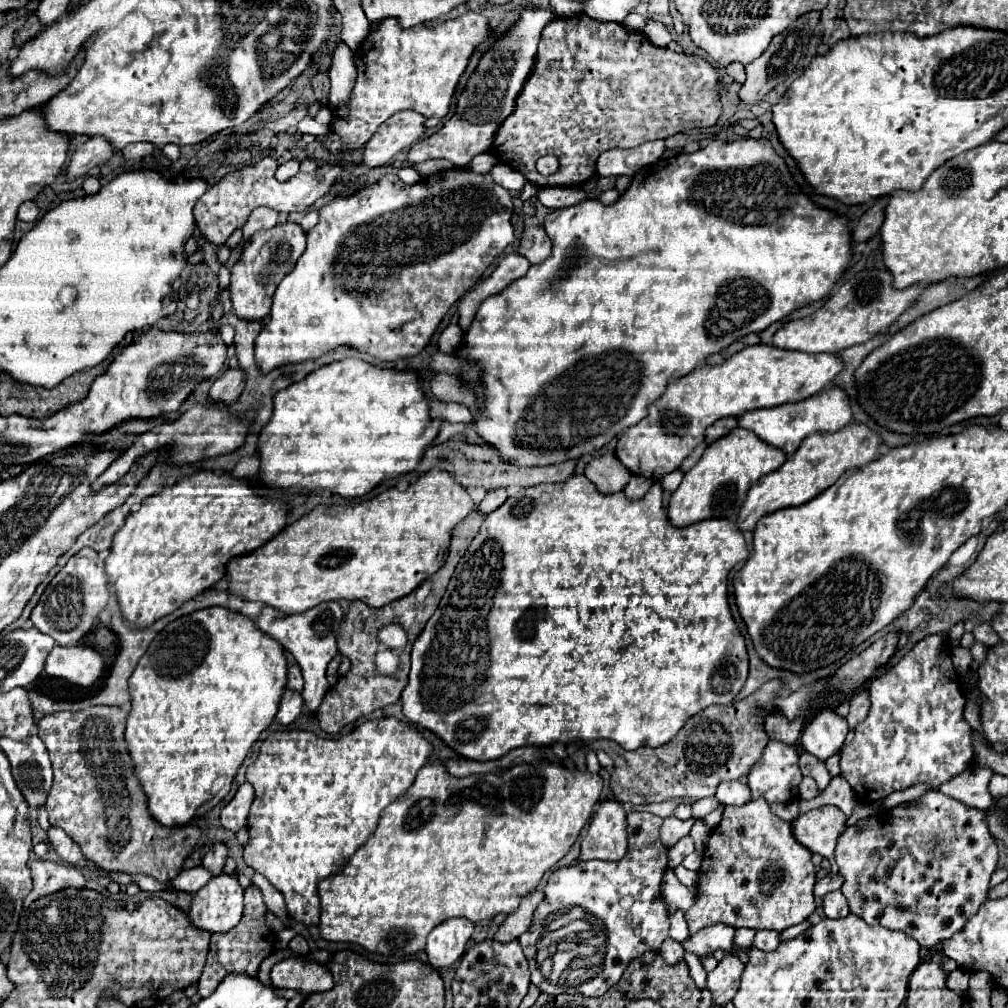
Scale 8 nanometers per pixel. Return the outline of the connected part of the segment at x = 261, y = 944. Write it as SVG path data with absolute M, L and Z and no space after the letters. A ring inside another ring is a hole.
M249 886L245 890L245 910L239 926L225 934L211 934L211 944L209 944L209 954L207 954L207 964L203 968L203 974L197 982L197 994L199 996L209 996L215 992L217 984L229 974L229 972L245 972L255 976L259 970L259 964L271 954L271 938L275 934L267 928L265 924L265 914L267 906L263 902L263 894L257 886Z

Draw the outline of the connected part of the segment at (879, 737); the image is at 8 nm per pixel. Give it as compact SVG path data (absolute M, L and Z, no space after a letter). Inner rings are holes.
M941 634L925 636L913 646L891 670L877 676L869 684L871 708L861 726L857 726L851 744L841 752L841 776L851 784L859 802L873 802L885 798L895 790L915 786L919 782L939 788L951 776L969 768L973 760L971 750L971 726L963 718L965 698L959 690L950 647Z

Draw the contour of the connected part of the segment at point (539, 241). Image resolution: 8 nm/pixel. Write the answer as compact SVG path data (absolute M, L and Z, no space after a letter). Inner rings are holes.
M541 226L525 228L519 242L519 254L523 254L531 264L539 264L551 256L551 240Z

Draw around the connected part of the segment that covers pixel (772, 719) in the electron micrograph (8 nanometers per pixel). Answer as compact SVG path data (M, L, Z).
M777 712L777 714L771 714L765 720L765 730L769 730L771 740L783 740L787 744L795 744L797 742L797 732L803 728L803 722L805 722L803 718L797 718L793 722L789 722L785 716L781 716Z

